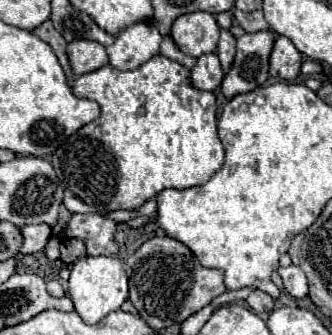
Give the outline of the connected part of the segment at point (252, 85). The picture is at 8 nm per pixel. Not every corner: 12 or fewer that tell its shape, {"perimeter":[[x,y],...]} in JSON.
{"perimeter":[[273,32],[243,34],[221,82],[227,100],[269,78]]}

